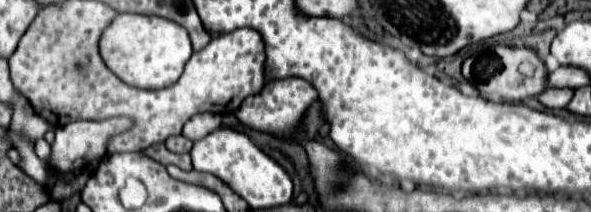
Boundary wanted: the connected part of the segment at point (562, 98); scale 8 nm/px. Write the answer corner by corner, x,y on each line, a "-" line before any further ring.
545,88
537,96
537,100
545,108
565,108
571,98
573,98
573,90
571,88

